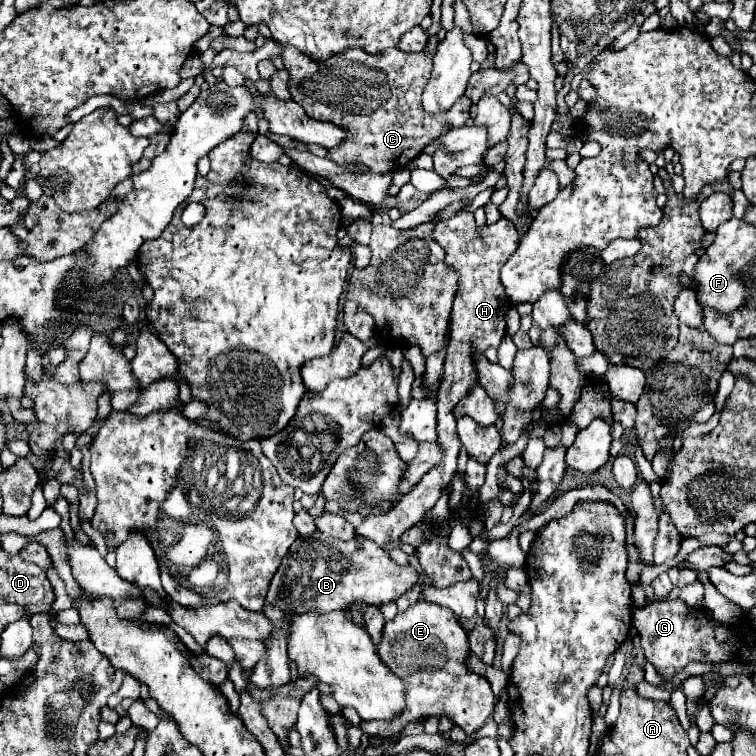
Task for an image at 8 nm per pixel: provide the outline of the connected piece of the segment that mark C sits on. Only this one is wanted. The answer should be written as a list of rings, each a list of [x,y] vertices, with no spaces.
[[[280,43],[282,49],[282,61],[290,75],[288,89],[292,95],[292,101],[304,107],[306,115],[316,121],[328,121],[338,125],[346,131],[346,139],[338,145],[328,149],[328,159],[332,159],[338,165],[352,165],[354,171],[370,169],[372,173],[394,173],[404,169],[412,159],[416,159],[422,149],[440,139],[442,133],[450,127],[462,127],[466,119],[470,117],[470,101],[464,97],[454,105],[454,109],[448,109],[448,113],[424,113],[420,109],[420,93],[428,81],[428,73],[432,69],[432,57],[424,53],[404,53],[396,47],[382,51],[380,55],[370,55],[360,47],[350,47],[342,51],[340,55],[332,55],[328,61],[314,61],[308,55],[300,53],[292,45]]]

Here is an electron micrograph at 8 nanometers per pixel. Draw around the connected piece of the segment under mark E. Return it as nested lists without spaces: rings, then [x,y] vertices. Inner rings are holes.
[[[418,601],[404,613],[398,613],[384,625],[382,641],[378,643],[378,657],[394,675],[402,679],[406,689],[406,705],[392,721],[360,721],[362,733],[368,737],[388,737],[402,731],[410,721],[430,715],[446,715],[456,727],[462,727],[466,735],[472,735],[484,727],[486,719],[494,711],[496,699],[490,683],[468,671],[468,651],[468,635],[450,609]]]

